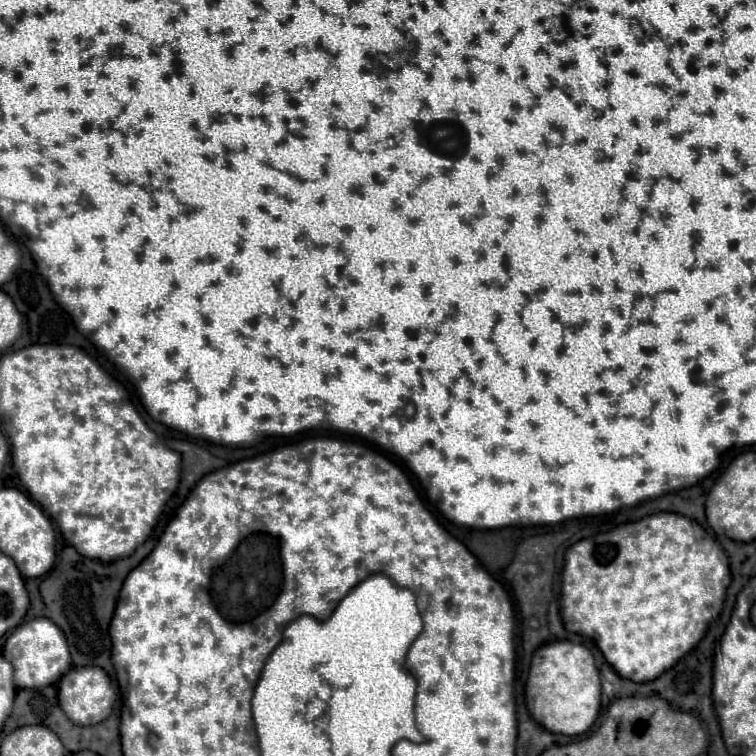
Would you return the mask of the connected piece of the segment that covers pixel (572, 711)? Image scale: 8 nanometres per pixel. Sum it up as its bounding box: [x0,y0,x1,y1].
[527,640,601,736]

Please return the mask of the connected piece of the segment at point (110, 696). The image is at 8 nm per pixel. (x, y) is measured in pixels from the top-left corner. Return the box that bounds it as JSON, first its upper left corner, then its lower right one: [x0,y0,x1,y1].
[59,666,115,726]

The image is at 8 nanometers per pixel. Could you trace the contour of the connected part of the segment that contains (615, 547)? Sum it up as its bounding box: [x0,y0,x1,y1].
[561,512,729,682]

